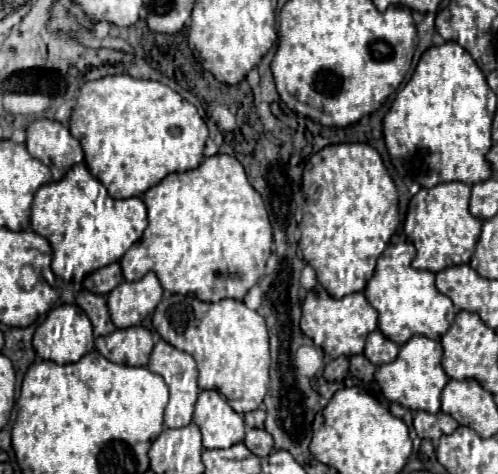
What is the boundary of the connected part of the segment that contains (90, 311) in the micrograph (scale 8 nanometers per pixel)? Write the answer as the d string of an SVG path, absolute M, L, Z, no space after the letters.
M82 291L76 297L76 305L90 317L96 337L108 335L108 333L112 333L116 329L112 325L112 319L110 319L110 313L108 313L108 305L106 305L106 297L104 295Z

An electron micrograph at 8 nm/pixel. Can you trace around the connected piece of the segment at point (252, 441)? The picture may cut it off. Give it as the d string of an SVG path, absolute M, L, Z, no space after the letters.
M248 429L244 445L252 453L256 453L258 457L268 457L268 453L274 447L274 441L272 441L272 435L266 429Z

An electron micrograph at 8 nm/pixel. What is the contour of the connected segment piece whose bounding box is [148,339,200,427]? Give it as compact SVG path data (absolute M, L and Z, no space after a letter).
M158 341L154 345L154 351L150 355L150 363L148 363L148 369L152 369L154 373L160 373L170 389L170 401L166 405L166 411L164 411L164 425L166 427L184 427L192 421L192 413L194 413L194 405L196 405L196 399L198 399L198 383L196 383L196 377L198 377L198 369L196 369L196 361L184 353L184 351L178 351L176 347L172 347L170 343L166 341Z

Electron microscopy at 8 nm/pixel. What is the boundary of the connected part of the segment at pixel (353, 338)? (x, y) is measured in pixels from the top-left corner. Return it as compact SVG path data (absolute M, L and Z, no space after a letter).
M316 285L312 291L308 291L308 295L304 299L300 329L330 357L334 357L334 359L340 355L352 357L352 355L358 355L364 351L368 333L378 329L378 313L368 303L368 299L364 297L362 291L342 297L342 299L334 299L326 293L326 289L322 285Z

